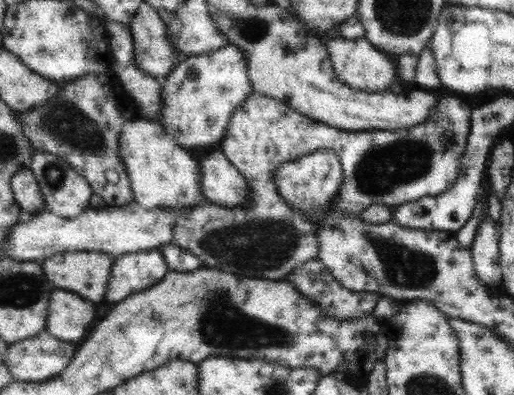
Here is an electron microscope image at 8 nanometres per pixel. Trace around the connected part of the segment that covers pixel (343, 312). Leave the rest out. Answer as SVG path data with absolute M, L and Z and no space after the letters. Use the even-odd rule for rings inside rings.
M319 259L309 260L303 262L301 265L296 265L284 279L294 286L300 294L317 302L321 306L321 309L325 310L326 314L334 318L341 318L342 320L360 318L363 314L373 312L376 302L382 296L380 293L348 290L329 273L329 270Z

